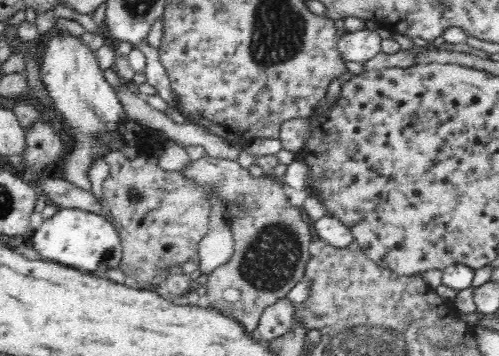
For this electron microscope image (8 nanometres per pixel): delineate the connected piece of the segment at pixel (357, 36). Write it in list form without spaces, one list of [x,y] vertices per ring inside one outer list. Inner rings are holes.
[[[367,28],[344,32],[339,40],[339,52],[346,62],[364,63],[381,52],[381,38],[377,31]]]

